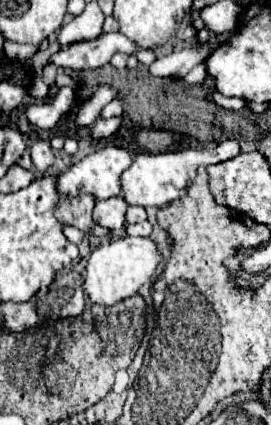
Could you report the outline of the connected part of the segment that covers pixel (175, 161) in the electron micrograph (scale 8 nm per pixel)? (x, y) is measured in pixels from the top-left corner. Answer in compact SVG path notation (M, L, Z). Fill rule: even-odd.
M235 139L219 143L215 149L183 149L183 151L169 151L169 153L139 153L133 165L121 175L123 183L123 199L129 205L141 207L163 207L175 199L187 195L187 187L197 177L197 169L201 165L215 165L239 155L239 143Z

